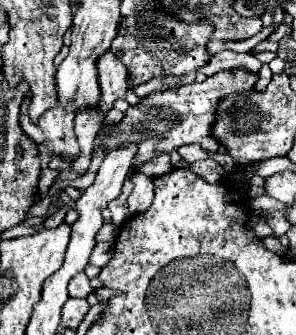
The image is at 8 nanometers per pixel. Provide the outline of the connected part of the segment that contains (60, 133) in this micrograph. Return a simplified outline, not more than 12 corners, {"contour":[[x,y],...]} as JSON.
{"contour":[[22,104],[20,126],[38,146],[44,198],[60,174],[48,166],[54,156],[76,160],[80,148],[72,112],[52,108],[38,124]]}

